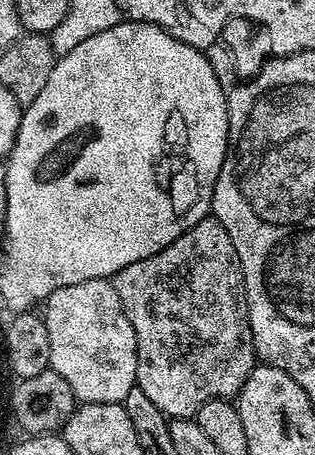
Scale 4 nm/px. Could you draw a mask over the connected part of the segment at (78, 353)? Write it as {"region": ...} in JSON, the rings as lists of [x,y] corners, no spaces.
{"region":[[[97,278],[56,288],[56,292],[45,298],[45,306],[50,369],[68,380],[68,388],[72,388],[79,403],[122,403],[136,384],[138,341],[132,324],[128,324],[128,316],[124,316],[113,281]]]}

